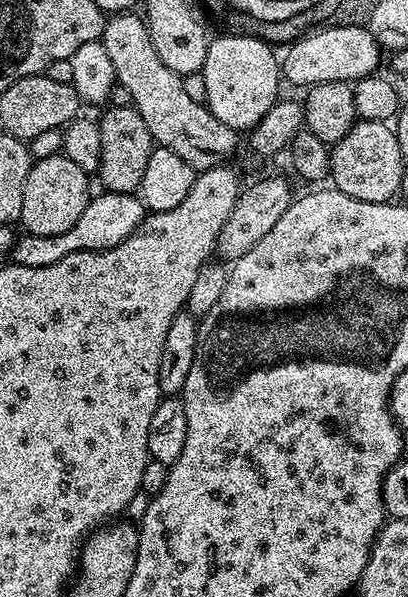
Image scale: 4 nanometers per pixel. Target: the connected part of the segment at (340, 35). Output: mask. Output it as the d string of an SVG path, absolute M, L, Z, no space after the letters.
M328 25L304 35L286 47L287 59L281 62L281 70L295 86L310 88L319 82L350 82L367 78L379 70L380 44L367 26Z

